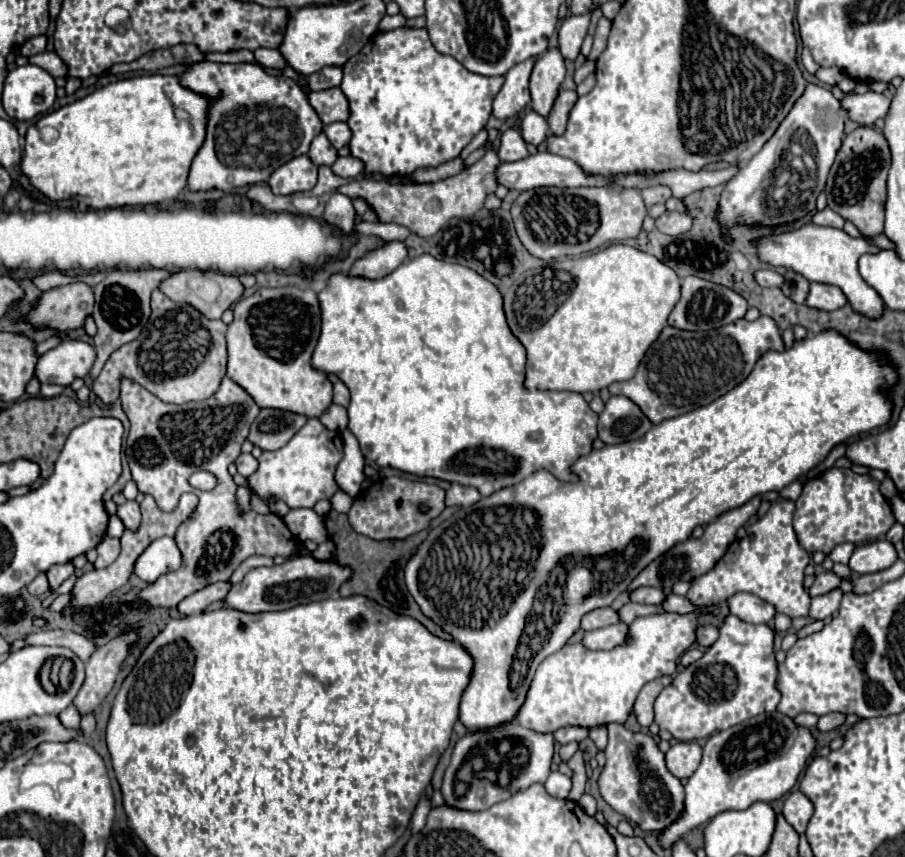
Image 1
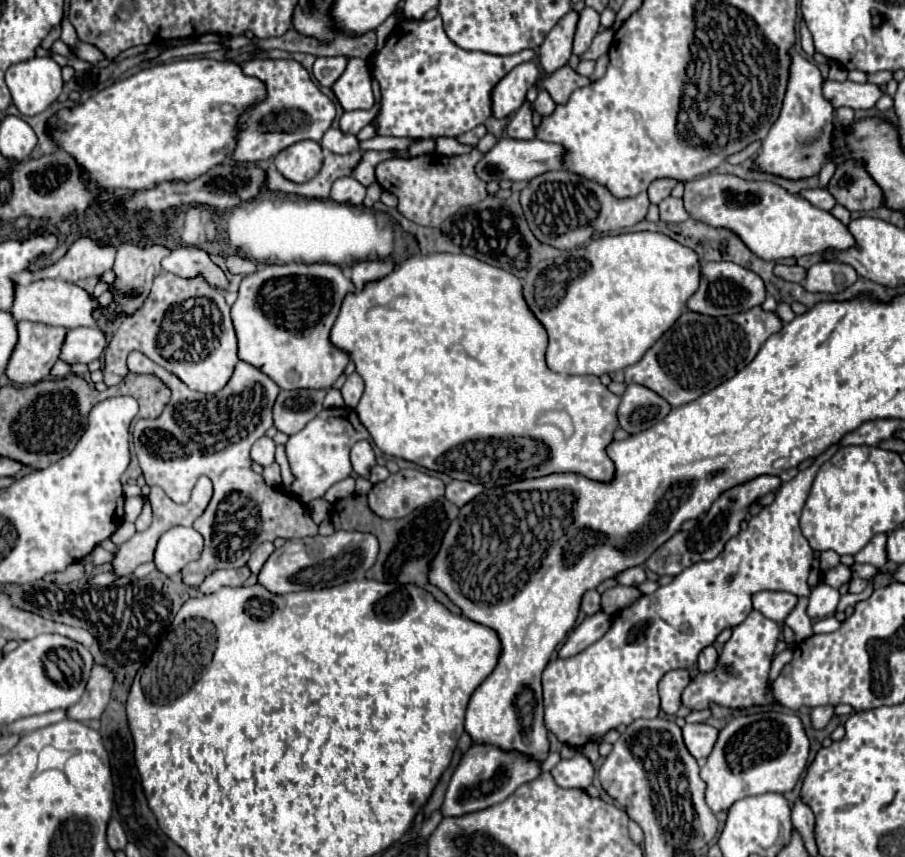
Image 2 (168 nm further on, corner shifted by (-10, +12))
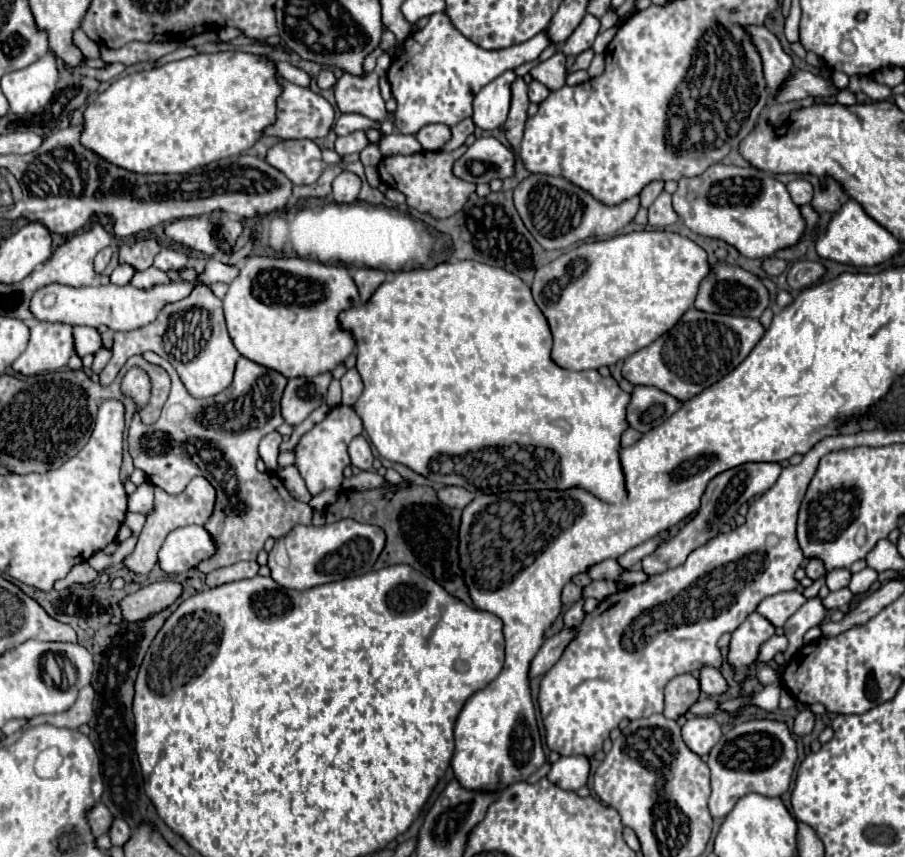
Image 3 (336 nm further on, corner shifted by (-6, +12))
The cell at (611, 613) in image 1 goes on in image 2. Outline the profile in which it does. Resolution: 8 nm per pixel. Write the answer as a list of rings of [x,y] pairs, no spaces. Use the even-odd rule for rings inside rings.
[[[588,590],[584,596],[582,596],[582,604],[580,604],[580,610],[588,616],[600,612],[600,594],[596,590]]]

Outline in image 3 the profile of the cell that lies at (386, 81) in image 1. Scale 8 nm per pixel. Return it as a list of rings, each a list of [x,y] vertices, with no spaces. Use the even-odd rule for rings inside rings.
[[[444,12],[430,16],[428,24],[414,30],[402,44],[402,54],[392,58],[388,68],[388,82],[392,86],[392,96],[398,104],[396,108],[396,130],[400,134],[416,134],[426,124],[446,124],[454,128],[464,118],[472,116],[472,100],[480,88],[506,70],[514,70],[524,62],[536,60],[550,40],[546,32],[502,50],[482,50],[464,38],[448,20]]]

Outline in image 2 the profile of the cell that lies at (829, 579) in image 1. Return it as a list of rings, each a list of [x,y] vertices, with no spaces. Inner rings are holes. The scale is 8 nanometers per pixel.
[[[838,564],[836,568],[832,568],[832,570],[828,570],[826,574],[824,574],[824,582],[828,584],[828,586],[832,586],[832,588],[840,588],[842,584],[848,584],[850,582],[850,568],[848,566],[844,566],[844,564]]]

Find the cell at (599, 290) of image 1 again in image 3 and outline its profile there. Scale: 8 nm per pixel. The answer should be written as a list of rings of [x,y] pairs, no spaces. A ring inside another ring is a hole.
[[[630,232],[608,240],[586,242],[564,252],[550,264],[538,268],[532,282],[534,302],[546,316],[554,336],[552,360],[560,368],[576,372],[598,370],[600,366],[614,366],[616,362],[626,360],[680,320],[680,316],[694,304],[698,284],[708,272],[710,264],[706,252],[696,242],[674,232]]]

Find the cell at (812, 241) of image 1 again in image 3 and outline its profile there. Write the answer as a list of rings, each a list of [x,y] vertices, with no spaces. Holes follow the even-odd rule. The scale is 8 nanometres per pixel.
[[[714,164],[698,178],[682,178],[678,190],[672,194],[672,204],[692,232],[720,238],[738,248],[746,258],[764,260],[780,250],[792,248],[806,230],[804,216],[790,200],[786,186],[758,168]]]

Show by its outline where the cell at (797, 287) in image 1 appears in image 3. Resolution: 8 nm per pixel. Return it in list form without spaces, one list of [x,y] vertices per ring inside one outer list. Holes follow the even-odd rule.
[[[766,258],[764,264],[762,264],[762,268],[764,268],[764,272],[768,276],[780,276],[788,268],[788,262],[782,260],[782,258]]]

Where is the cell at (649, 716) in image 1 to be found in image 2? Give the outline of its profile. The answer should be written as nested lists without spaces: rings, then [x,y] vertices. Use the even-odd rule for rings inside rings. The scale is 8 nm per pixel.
[[[672,670],[660,680],[660,700],[662,710],[674,716],[682,706],[682,692],[690,684],[690,674],[686,670]]]

